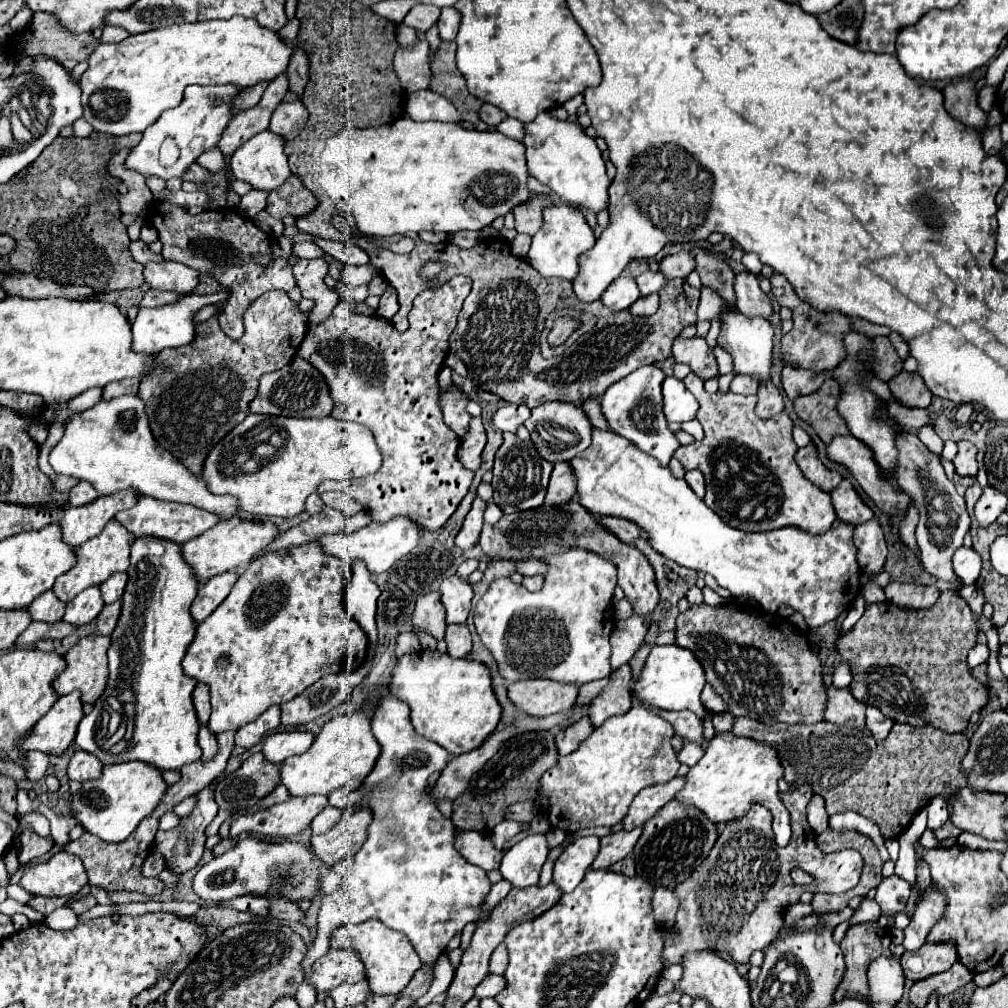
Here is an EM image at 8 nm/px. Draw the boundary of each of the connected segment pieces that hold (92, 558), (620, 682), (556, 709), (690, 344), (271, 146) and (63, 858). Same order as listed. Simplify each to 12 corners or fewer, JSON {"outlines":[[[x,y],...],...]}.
{"outlines":[[[116,519],[76,547],[78,563],[54,583],[70,601],[130,565],[134,535]],[[622,665],[590,703],[590,721],[608,717],[632,707],[632,669]],[[552,679],[508,685],[512,703],[528,715],[570,709],[580,685]],[[676,337],[672,357],[704,381],[718,375],[702,337]],[[260,131],[232,157],[236,179],[272,191],[290,177],[286,141]],[[58,851],[24,871],[34,895],[76,895],[88,883],[76,855]]]}

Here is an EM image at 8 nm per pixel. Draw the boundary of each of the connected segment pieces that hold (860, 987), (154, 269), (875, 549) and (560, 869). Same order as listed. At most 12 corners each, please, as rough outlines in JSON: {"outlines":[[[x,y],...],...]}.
{"outlines":[[[876,923],[852,925],[840,943],[846,973],[834,1001],[866,997],[868,965],[890,956]],[[176,261],[144,265],[144,281],[158,291],[192,293],[198,271]],[[878,517],[856,525],[862,571],[880,573],[888,555]],[[580,837],[554,865],[554,883],[574,891],[596,859],[600,839]]]}

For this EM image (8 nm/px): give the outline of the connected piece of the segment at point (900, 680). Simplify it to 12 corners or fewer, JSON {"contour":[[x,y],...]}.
{"contour":[[956,591],[866,605],[836,641],[852,695],[962,733],[986,703]]}

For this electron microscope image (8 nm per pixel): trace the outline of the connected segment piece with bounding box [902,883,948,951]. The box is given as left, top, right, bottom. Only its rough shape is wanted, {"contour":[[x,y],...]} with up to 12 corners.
{"contour":[[930,883],[916,899],[904,949],[916,951],[946,911],[946,895]]}

